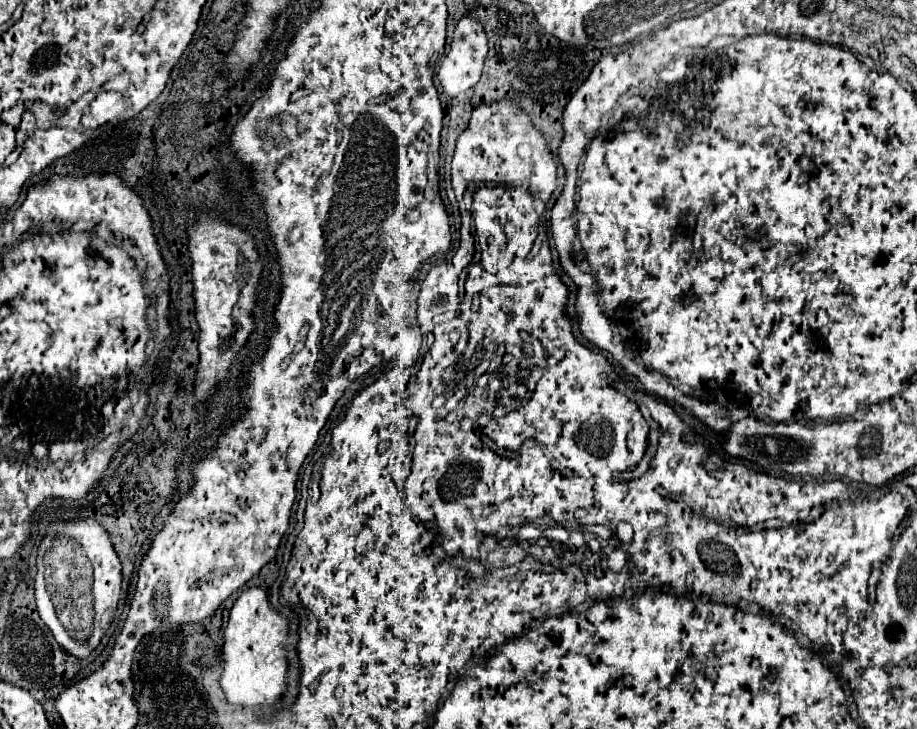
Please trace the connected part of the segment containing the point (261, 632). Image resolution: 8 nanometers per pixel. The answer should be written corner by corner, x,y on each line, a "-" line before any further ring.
262,588
244,590
230,610
230,622
224,632
222,646
224,672
220,684
230,702
242,706
272,704
286,692
286,636
288,622
270,608
266,592

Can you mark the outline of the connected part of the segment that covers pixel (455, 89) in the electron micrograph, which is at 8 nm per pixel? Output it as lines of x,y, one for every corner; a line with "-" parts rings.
470,14
462,16
456,24
450,52
446,54
446,58
442,58
442,64
438,68
438,80
440,80
440,86
444,88
444,92
450,96
458,96
458,94
466,92
468,88
472,88
480,80
486,54
488,54
488,38
484,34
482,24
476,18
472,18

